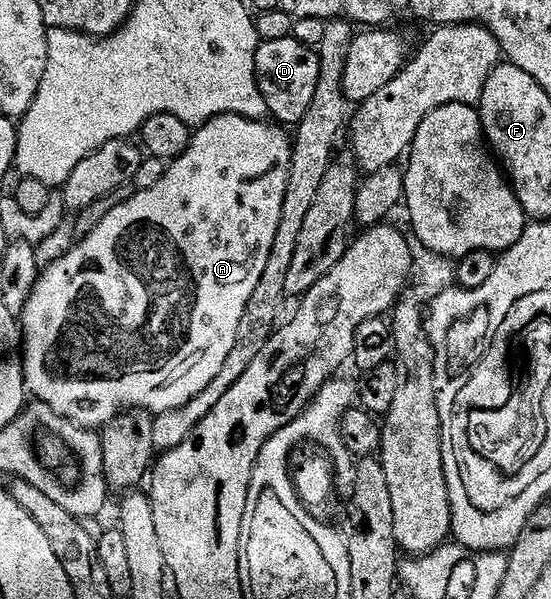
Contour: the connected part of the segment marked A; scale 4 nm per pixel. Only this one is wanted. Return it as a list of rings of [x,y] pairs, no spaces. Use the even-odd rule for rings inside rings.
[[[218,114],[211,118],[192,133],[187,151],[166,167],[161,180],[157,180],[153,188],[136,190],[131,199],[109,212],[89,236],[76,241],[65,256],[40,273],[21,315],[21,361],[27,388],[34,401],[45,403],[75,426],[102,428],[132,408],[152,415],[176,410],[209,388],[217,372],[221,372],[225,365],[229,352],[233,352],[233,344],[241,328],[241,316],[245,316],[249,296],[253,296],[257,284],[261,284],[265,264],[269,264],[269,252],[273,252],[273,240],[277,238],[289,184],[293,145],[289,134],[283,130],[286,129],[270,121],[236,114]]]

